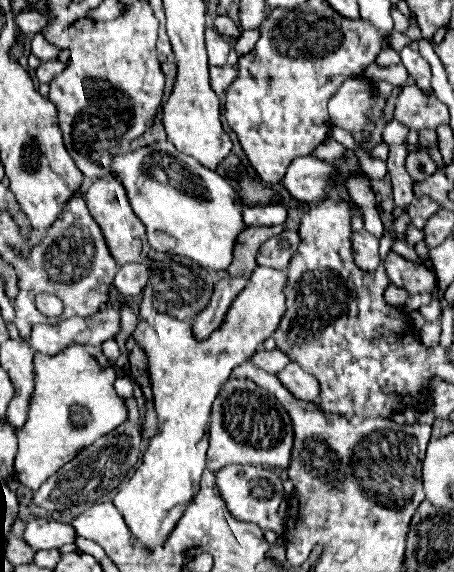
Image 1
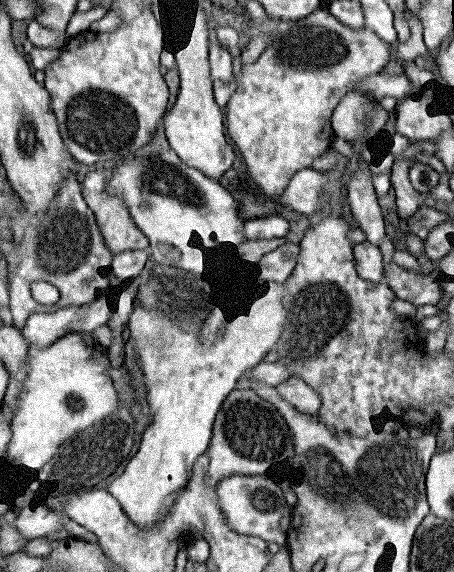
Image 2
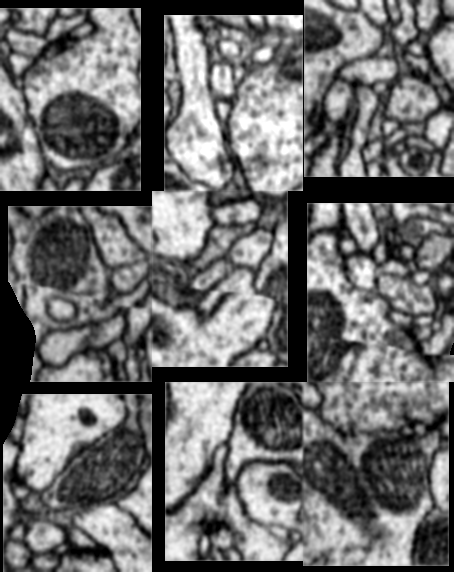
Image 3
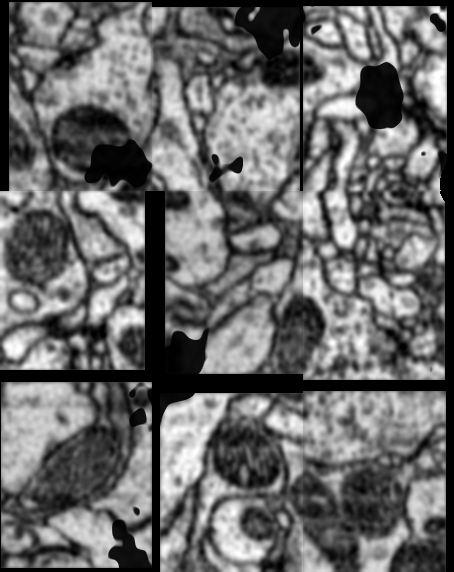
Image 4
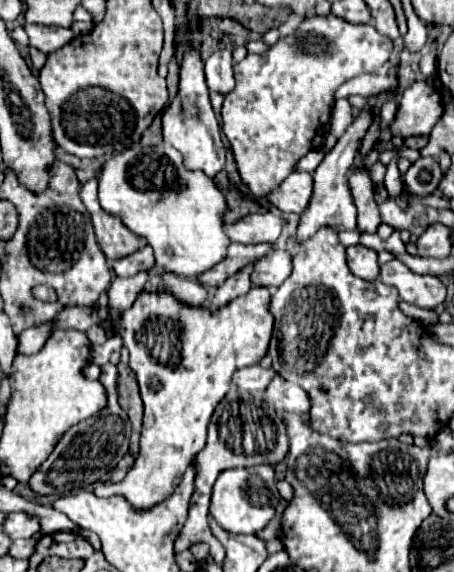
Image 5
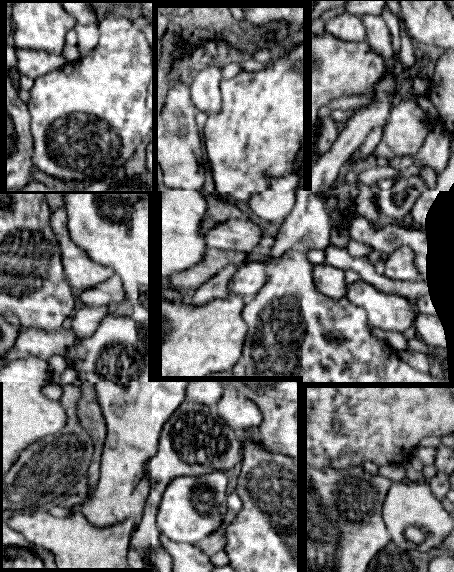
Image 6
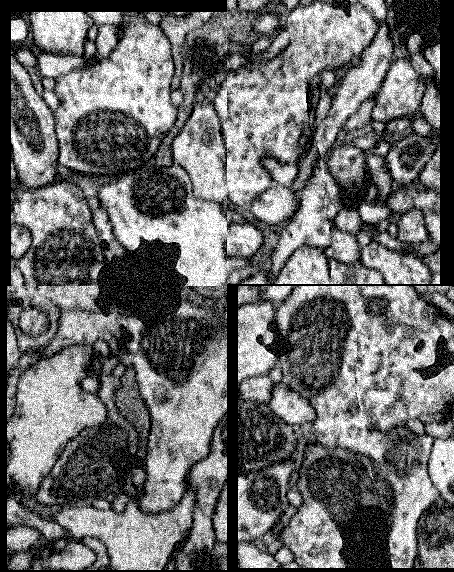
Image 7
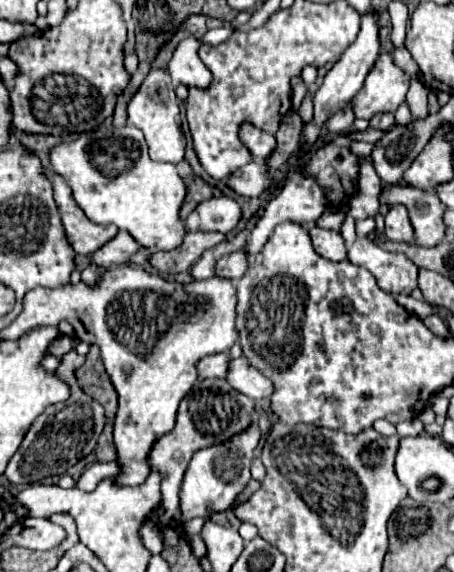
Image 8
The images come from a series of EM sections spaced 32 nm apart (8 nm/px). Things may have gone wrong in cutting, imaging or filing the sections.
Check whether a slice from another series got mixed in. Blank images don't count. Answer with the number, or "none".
none

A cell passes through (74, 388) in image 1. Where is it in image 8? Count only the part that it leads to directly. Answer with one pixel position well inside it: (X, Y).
(15, 366)

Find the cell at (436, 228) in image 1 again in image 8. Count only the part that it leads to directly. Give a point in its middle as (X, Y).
(398, 228)

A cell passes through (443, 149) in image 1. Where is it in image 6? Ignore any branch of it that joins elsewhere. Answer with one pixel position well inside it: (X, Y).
(435, 154)

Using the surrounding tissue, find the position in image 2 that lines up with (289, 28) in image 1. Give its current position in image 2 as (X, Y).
(293, 40)

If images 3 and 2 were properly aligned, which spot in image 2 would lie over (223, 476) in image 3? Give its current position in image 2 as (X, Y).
(201, 487)

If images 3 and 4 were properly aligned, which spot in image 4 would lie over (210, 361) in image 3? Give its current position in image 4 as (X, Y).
(211, 404)

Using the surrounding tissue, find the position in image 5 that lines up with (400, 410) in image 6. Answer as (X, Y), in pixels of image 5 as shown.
(433, 382)

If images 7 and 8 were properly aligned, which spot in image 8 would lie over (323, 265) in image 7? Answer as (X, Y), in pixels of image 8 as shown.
(307, 237)

